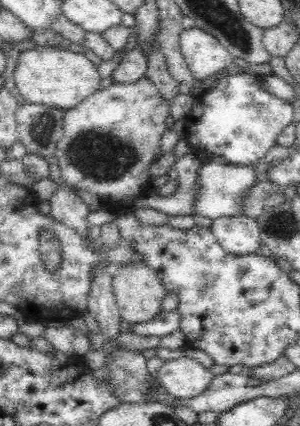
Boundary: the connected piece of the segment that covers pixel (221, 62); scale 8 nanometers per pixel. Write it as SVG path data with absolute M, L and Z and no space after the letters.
M187 24L180 32L179 46L196 80L205 80L233 63L233 55L211 33Z

